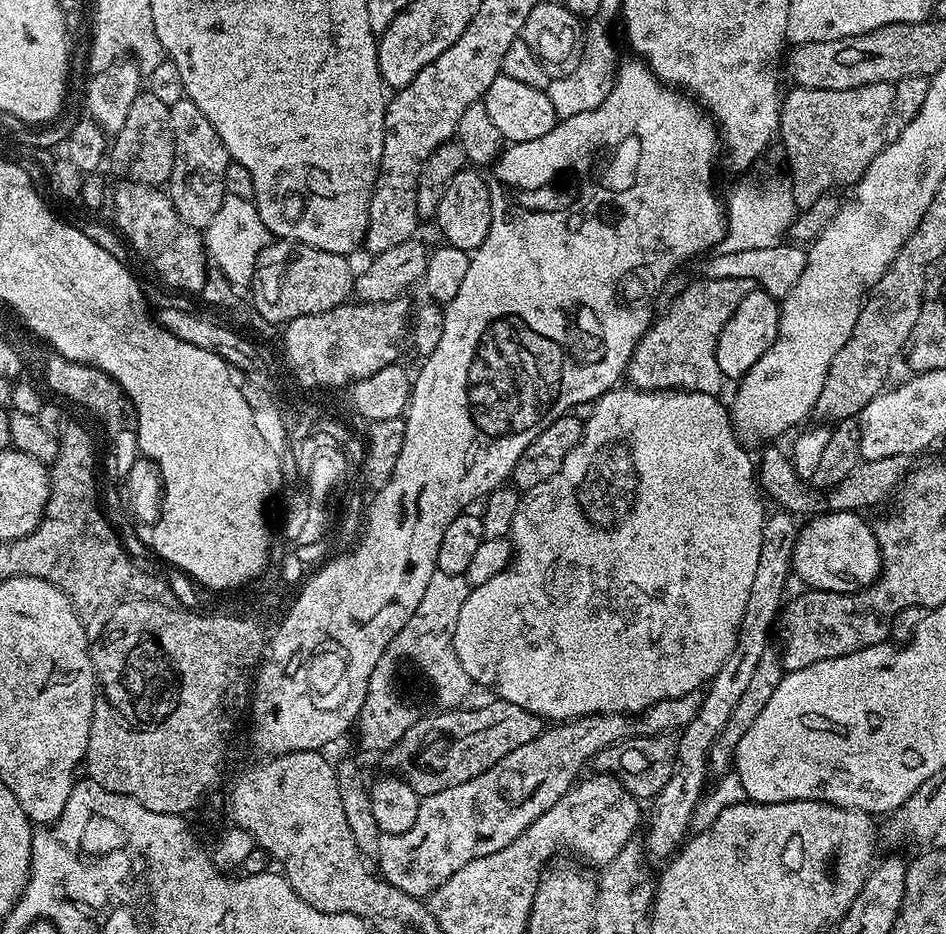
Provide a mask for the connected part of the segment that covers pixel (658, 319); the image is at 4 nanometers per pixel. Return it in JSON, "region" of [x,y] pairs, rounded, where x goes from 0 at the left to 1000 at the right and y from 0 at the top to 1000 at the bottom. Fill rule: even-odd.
{"region":[[[793,298],[739,299],[716,315],[715,322],[690,342],[681,361],[673,366],[662,399],[667,414],[681,420],[760,421],[761,410],[766,410],[767,404],[759,392],[759,358],[784,319],[800,312],[800,306]]]}

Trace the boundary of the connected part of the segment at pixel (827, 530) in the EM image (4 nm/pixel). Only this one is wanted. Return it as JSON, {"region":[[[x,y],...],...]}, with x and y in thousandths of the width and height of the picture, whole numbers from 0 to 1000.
{"region":[[[872,548],[863,550],[853,558],[854,561],[841,571],[841,584],[837,593],[836,611],[840,620],[849,621],[855,631],[865,634],[908,634],[918,630],[930,616],[930,586],[921,560],[913,558],[912,551],[904,548]]]}

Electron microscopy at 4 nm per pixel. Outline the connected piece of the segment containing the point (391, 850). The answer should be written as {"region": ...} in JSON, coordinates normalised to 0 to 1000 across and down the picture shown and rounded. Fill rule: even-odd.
{"region":[[[739,737],[727,740],[725,744],[718,745],[716,748],[697,749],[670,768],[661,763],[630,763],[578,778],[571,784],[569,790],[561,791],[542,806],[535,807],[504,833],[447,853],[444,858],[442,875],[433,889],[426,890],[425,893],[403,892],[401,912],[397,918],[399,924],[402,923],[401,935],[426,956],[441,961],[455,959],[458,953],[482,936],[488,927],[534,909],[539,901],[550,896],[594,850],[601,847],[608,838],[607,831],[633,804],[663,790],[707,785],[728,775],[741,759],[744,742],[745,740]]]}

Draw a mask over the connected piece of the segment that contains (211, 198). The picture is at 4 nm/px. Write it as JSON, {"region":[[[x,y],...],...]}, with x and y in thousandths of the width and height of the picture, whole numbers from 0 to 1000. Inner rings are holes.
{"region":[[[191,105],[180,115],[180,139],[184,143],[184,178],[175,204],[184,225],[188,225],[188,233],[203,244],[215,246],[237,215],[239,178],[243,168],[235,148],[230,148],[230,139],[222,135],[222,126],[218,126],[203,107]]]}

